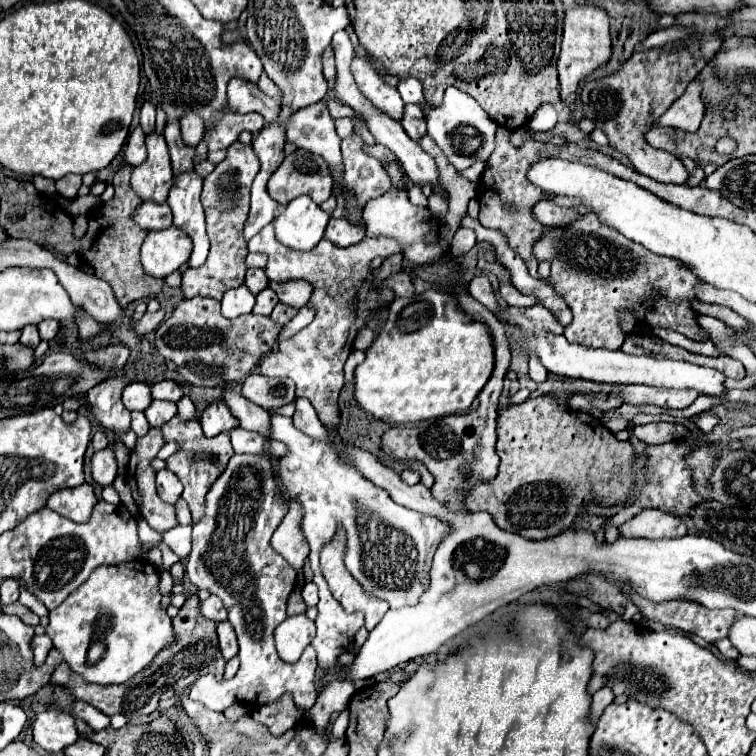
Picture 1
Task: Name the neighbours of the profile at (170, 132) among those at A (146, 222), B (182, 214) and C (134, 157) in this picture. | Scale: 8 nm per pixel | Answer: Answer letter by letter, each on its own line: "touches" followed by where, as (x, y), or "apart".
A: apart
B: touches (183, 171)
C: apart

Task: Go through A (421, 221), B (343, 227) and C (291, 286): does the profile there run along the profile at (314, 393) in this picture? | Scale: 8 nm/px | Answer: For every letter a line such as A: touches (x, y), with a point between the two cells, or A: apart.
A: touches (389, 237)
B: touches (340, 245)
C: touches (297, 279)

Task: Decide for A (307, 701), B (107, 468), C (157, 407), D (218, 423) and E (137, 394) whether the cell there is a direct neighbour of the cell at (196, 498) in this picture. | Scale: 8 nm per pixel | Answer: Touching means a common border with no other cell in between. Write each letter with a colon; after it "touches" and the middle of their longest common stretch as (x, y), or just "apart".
A: touches (210, 487)
B: apart
C: touches (168, 421)
D: touches (205, 434)
E: apart

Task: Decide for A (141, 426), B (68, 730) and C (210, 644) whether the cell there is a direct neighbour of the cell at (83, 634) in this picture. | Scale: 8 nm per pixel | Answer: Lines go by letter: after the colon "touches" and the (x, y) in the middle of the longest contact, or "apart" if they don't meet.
A: apart
B: apart
C: touches (134, 675)

